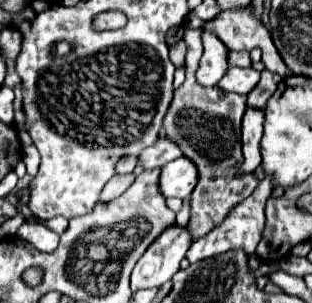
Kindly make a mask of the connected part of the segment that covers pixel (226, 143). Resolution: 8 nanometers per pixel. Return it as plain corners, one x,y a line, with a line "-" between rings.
185,28
183,42
187,42
187,78
181,88
175,90
173,102
163,118
165,138
177,142
183,156
187,156
197,172
199,182
189,196
191,204
191,220
187,230
193,240
205,236
209,228
219,226
225,216
243,202
259,184
255,174
237,174
237,166
241,164
241,118
243,118
243,104
247,106
247,96
223,92
219,88
201,88
195,82
195,68
203,54
201,46
201,28

